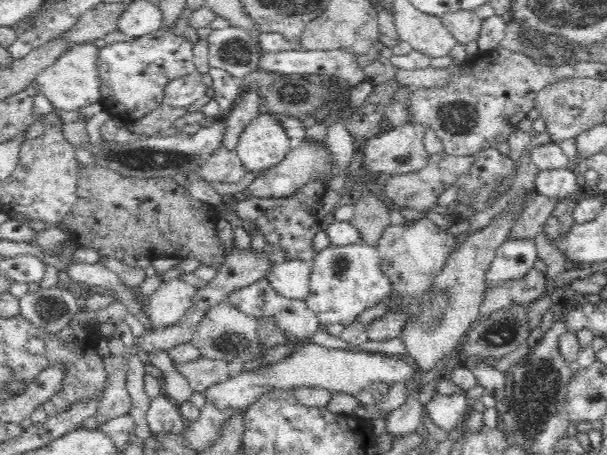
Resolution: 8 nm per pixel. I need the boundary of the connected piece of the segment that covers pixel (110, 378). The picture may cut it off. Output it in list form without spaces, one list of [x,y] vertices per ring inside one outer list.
[[[124,354],[110,355],[104,359],[104,364],[107,371],[107,384],[93,414],[100,428],[112,418],[127,414],[132,404],[130,391],[126,386],[129,360]]]

